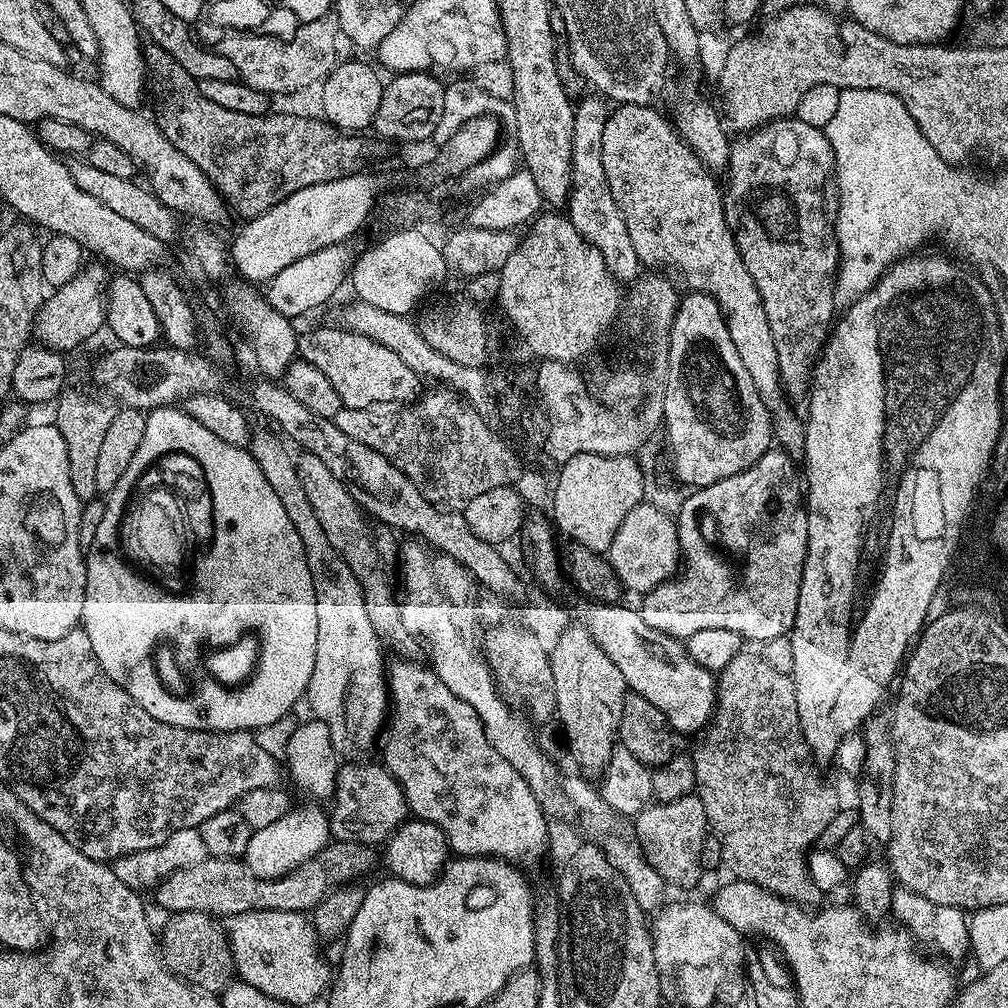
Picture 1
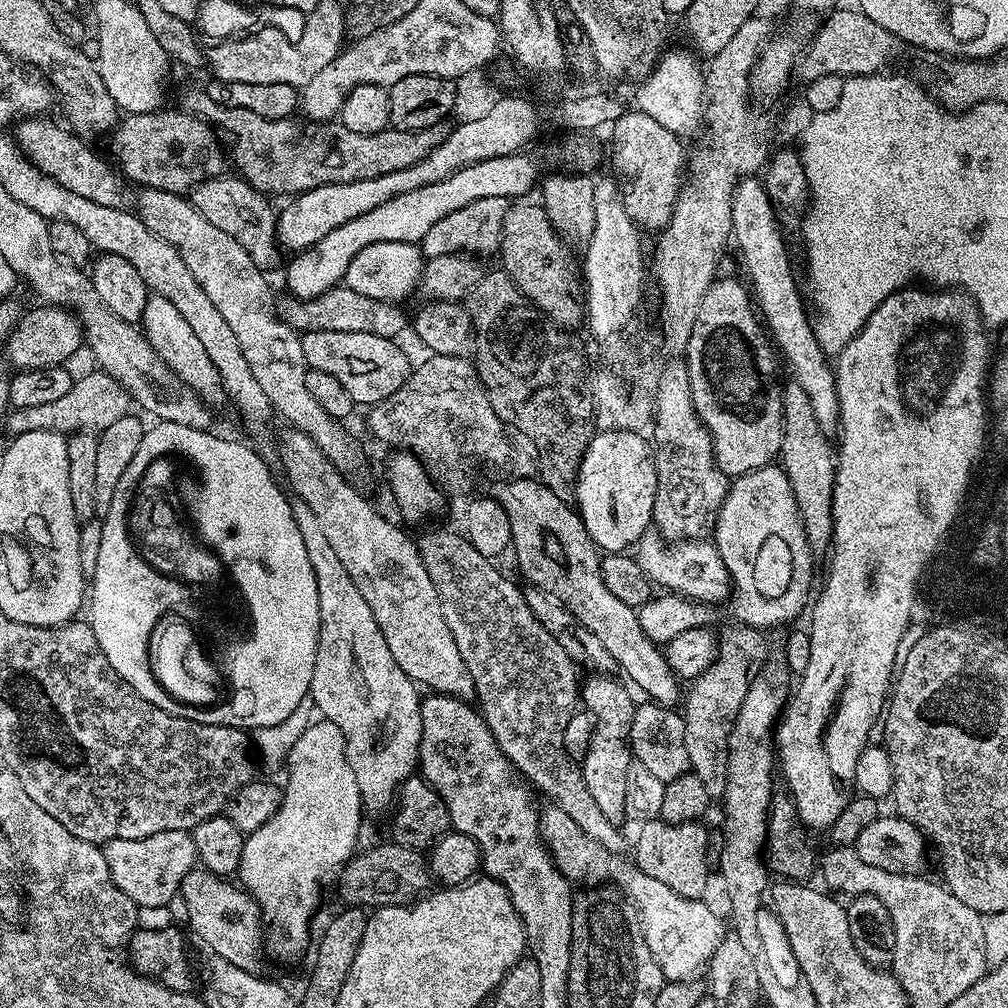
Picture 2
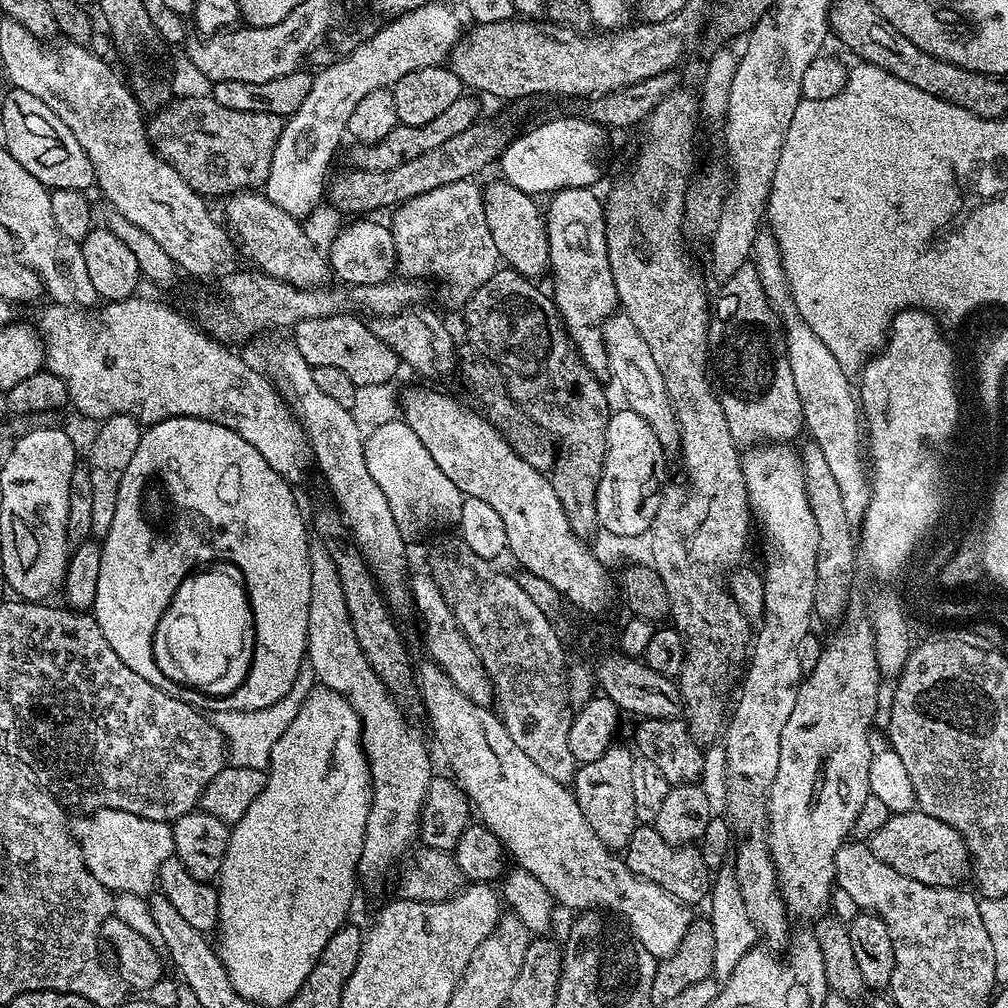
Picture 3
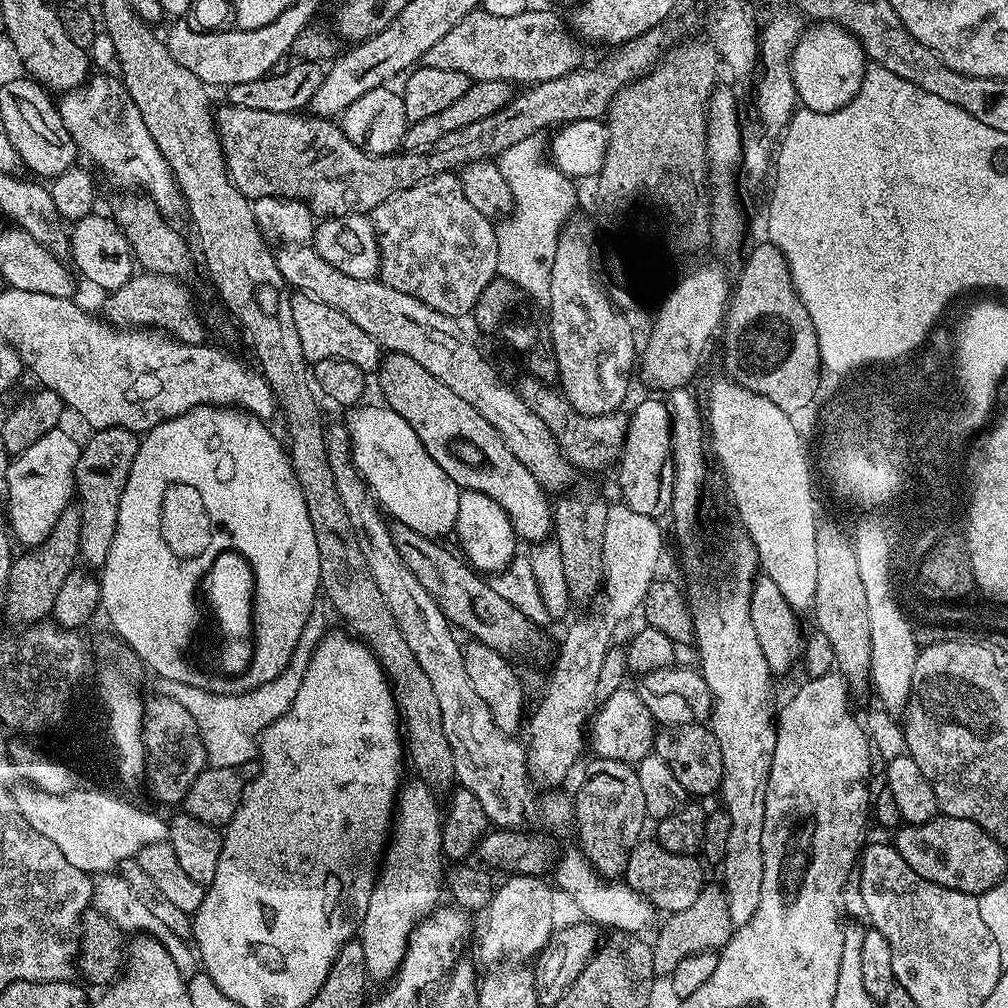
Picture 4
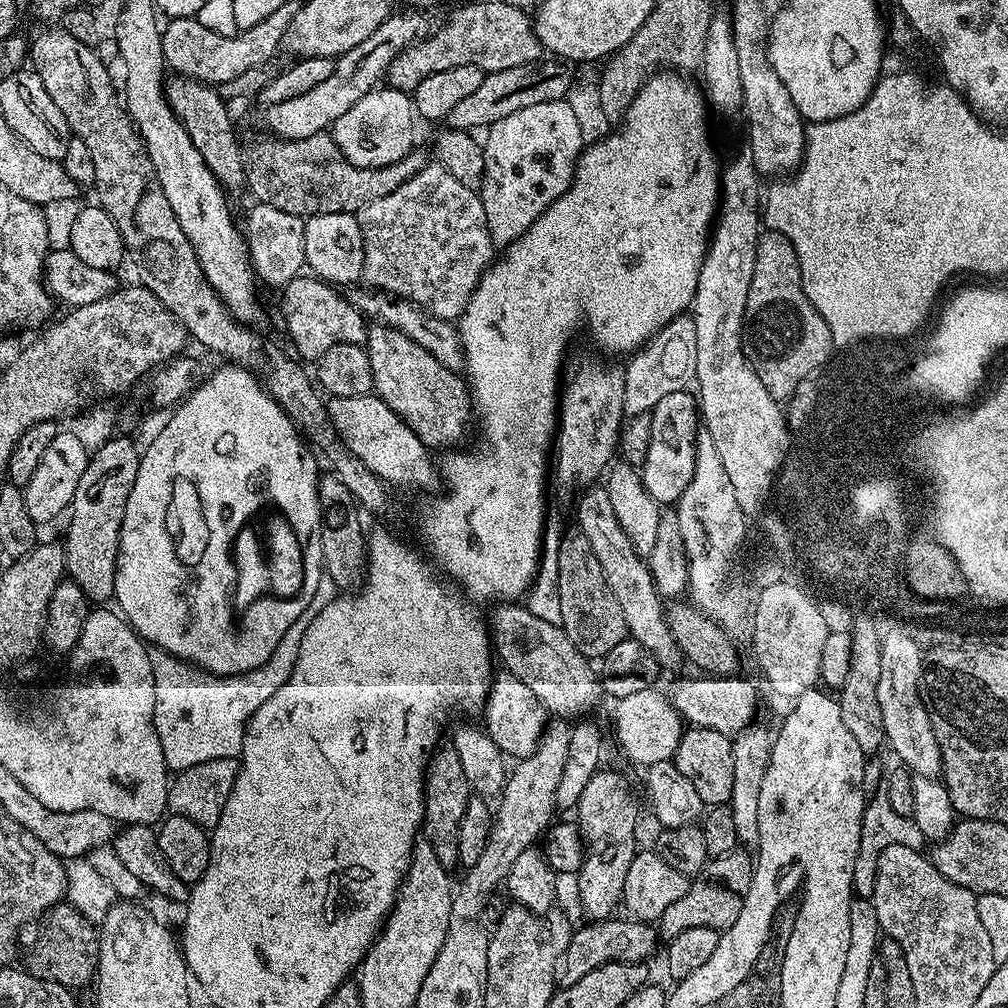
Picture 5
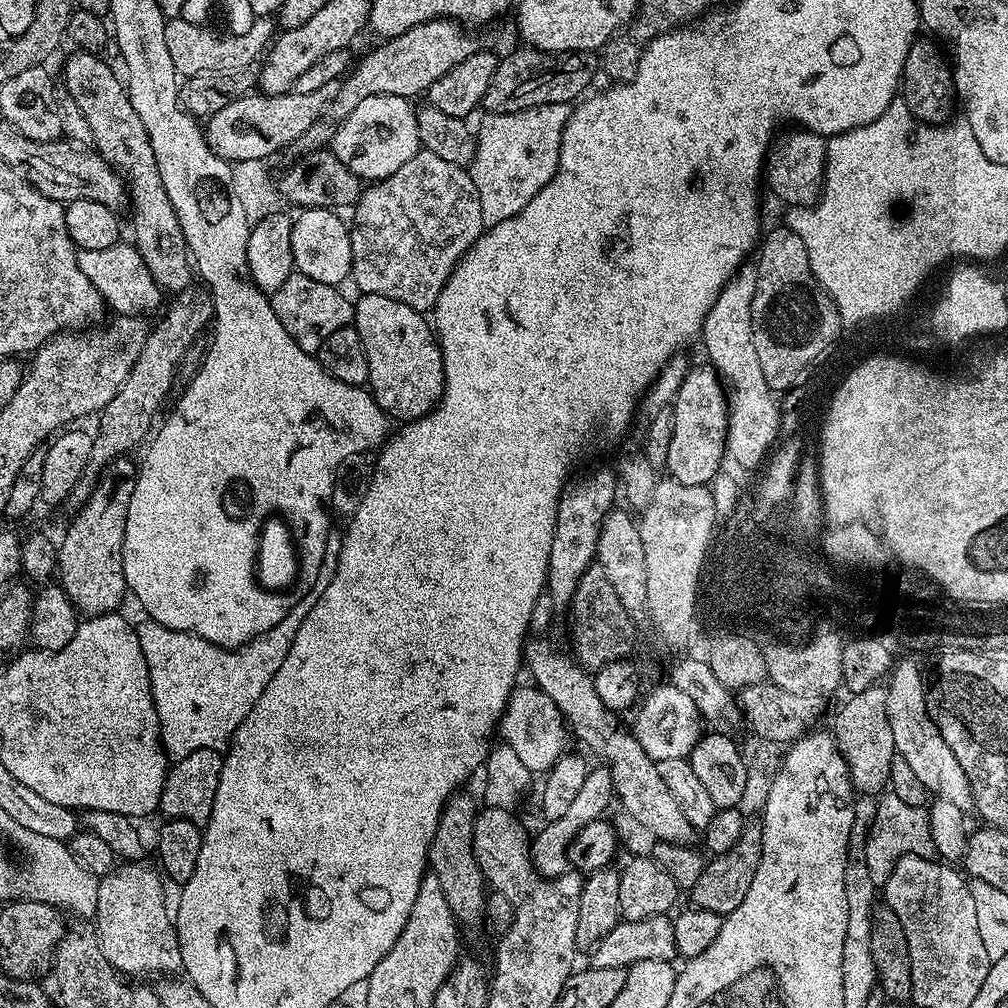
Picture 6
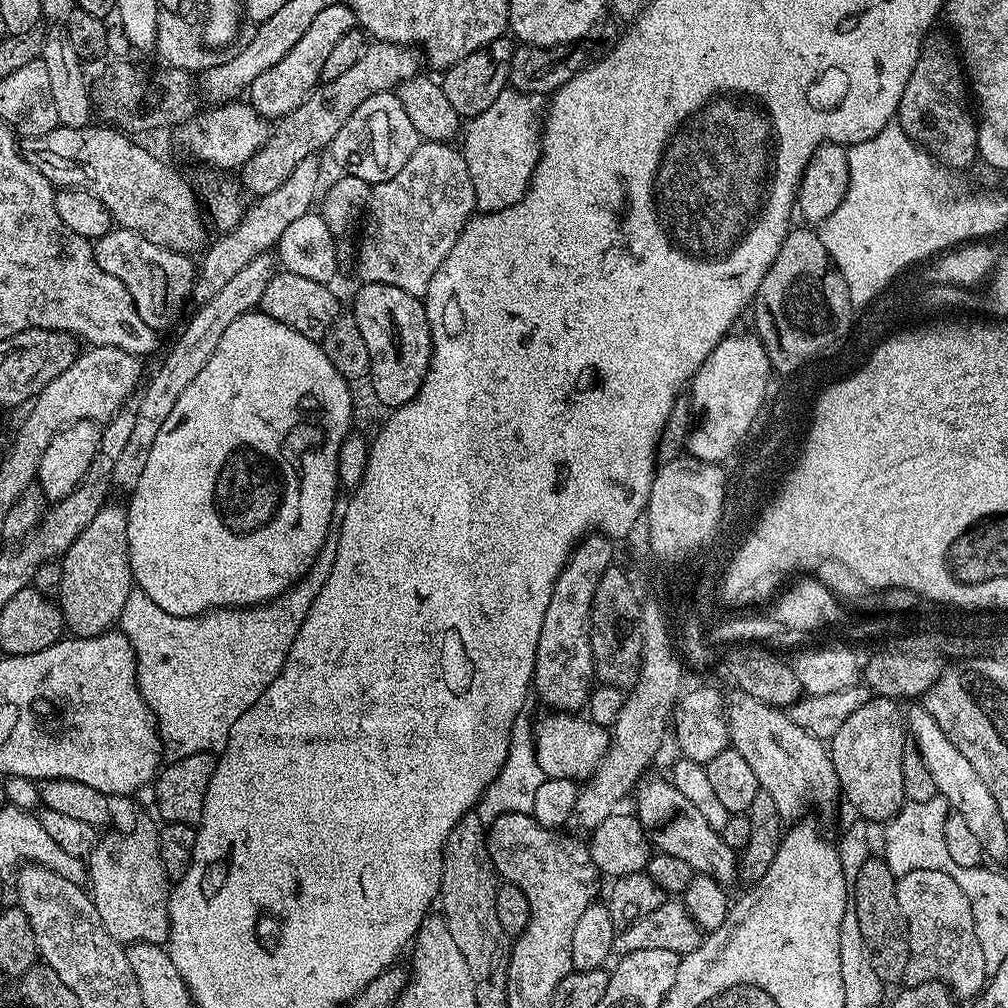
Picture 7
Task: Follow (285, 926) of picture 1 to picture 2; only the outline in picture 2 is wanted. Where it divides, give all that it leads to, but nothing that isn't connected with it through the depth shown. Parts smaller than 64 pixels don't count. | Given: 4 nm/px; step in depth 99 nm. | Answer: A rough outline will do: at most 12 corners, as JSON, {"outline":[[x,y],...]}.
{"outline":[[191,868],[179,899],[211,955],[259,973],[262,913]]}

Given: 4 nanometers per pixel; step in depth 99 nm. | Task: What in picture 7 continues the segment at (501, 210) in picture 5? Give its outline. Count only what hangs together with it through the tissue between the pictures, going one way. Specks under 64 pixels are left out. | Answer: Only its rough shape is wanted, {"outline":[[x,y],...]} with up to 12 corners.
{"outline":[[509,86],[460,150],[481,213],[524,197],[544,96]]}

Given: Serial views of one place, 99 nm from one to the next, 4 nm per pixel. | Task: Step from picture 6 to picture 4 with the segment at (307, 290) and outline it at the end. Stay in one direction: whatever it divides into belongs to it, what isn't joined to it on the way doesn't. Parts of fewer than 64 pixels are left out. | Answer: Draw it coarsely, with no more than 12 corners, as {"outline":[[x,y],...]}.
{"outline":[[293,295],[309,362],[342,358],[365,374],[382,349],[346,314]]}

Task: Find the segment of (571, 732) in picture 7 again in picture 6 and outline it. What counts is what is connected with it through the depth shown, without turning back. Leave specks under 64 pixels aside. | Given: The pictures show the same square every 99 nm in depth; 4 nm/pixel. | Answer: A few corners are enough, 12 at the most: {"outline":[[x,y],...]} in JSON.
{"outline":[[513,688],[498,732],[529,773],[569,751],[554,698]]}

